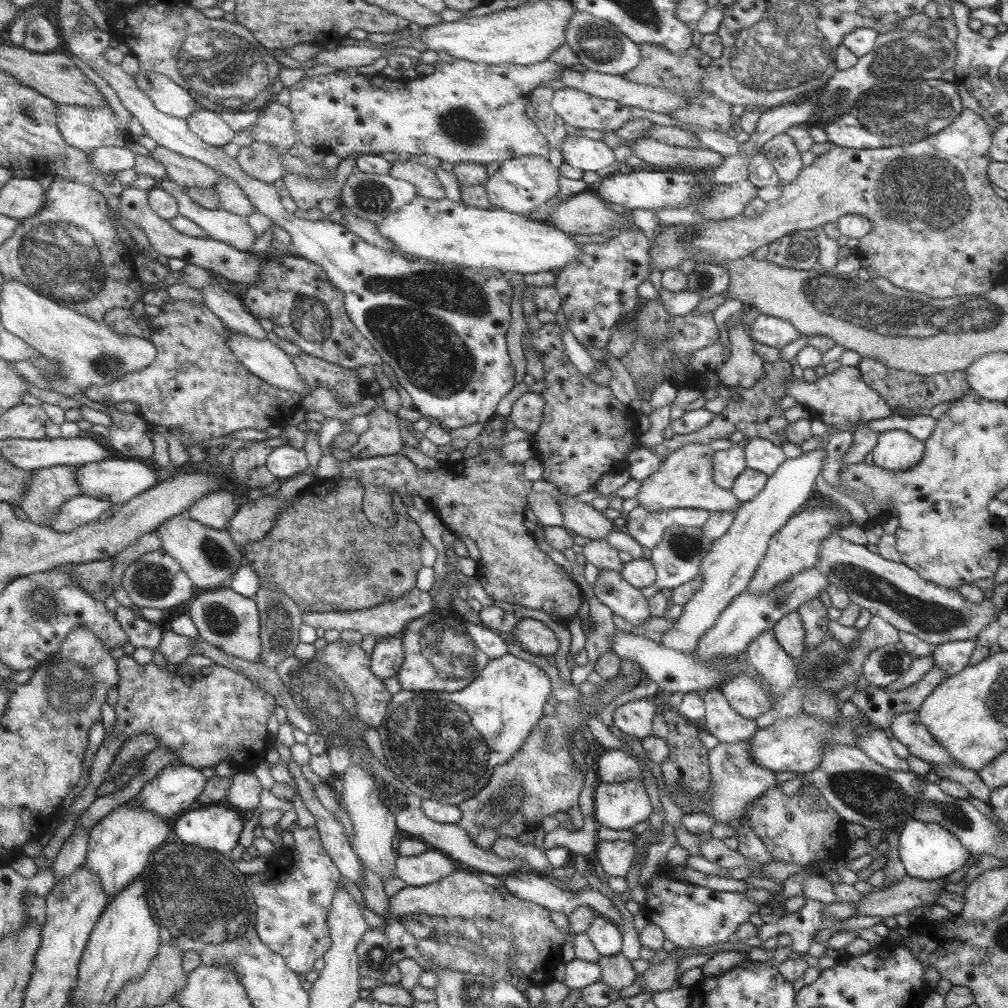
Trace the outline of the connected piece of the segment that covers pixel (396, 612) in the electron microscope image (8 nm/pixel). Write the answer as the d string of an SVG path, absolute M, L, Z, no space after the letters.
M415 587L411 592L399 598L396 602L386 602L379 604L374 608L366 610L350 610L350 611L326 611L326 612L305 612L301 614L303 623L309 624L312 628L324 628L324 630L332 629L342 632L343 630L358 631L363 636L378 636L379 638L387 638L388 636L400 636L405 626L415 618L434 610L433 600L428 590L420 590Z

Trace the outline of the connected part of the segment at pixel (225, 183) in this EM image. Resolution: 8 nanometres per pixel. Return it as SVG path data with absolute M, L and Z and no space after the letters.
M226 175L220 176L218 183L214 186L214 190L218 194L221 209L244 219L255 213L252 210L252 204L248 200L246 193L240 189L240 186L236 182L226 177Z

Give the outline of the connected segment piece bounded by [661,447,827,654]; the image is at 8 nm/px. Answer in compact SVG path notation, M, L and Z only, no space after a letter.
M825 447L805 452L799 458L787 459L785 463L777 470L776 473L769 476L765 488L757 494L753 500L741 503L741 508L736 511L736 518L733 520L731 527L726 531L724 536L713 541L712 548L708 552L707 557L701 562L699 576L703 580L701 589L683 606L683 611L674 626L664 633L661 638L664 646L678 650L683 653L692 653L700 640L709 628L717 621L718 615L738 596L744 593L752 580L754 573L761 566L761 562L765 558L766 551L769 548L768 542L773 536L790 521L792 516L796 516L802 506L806 504L806 500L812 496L814 492L814 480L820 476L820 470L823 470L824 457L827 456Z

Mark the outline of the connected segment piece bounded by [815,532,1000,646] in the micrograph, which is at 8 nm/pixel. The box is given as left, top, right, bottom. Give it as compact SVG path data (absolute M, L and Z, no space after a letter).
M835 532L822 540L815 567L825 575L830 585L847 592L852 603L874 616L881 616L896 630L913 634L934 646L956 640L975 640L1000 612L994 613L998 609L990 598L985 598L980 604L968 602L957 589L927 581L903 562L886 560L872 553L866 545L854 544Z

